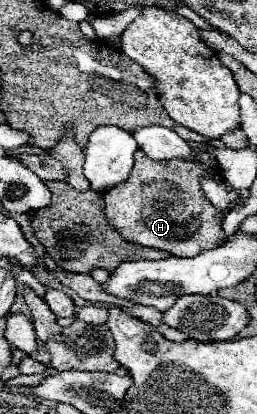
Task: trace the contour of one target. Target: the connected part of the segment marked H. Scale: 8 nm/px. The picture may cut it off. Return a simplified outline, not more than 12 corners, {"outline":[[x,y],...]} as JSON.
{"outline":[[135,152],[105,194],[127,242],[193,258],[223,240],[193,160]]}

